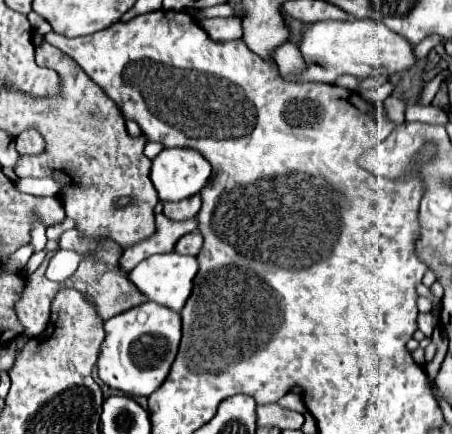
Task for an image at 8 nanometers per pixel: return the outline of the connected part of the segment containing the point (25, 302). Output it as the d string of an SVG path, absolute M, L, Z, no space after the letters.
M49 252L45 262L27 278L25 294L17 302L17 316L25 328L25 336L39 336L45 330L49 322L51 300L61 288L61 282L51 282L45 278L45 270L53 254L55 252Z

